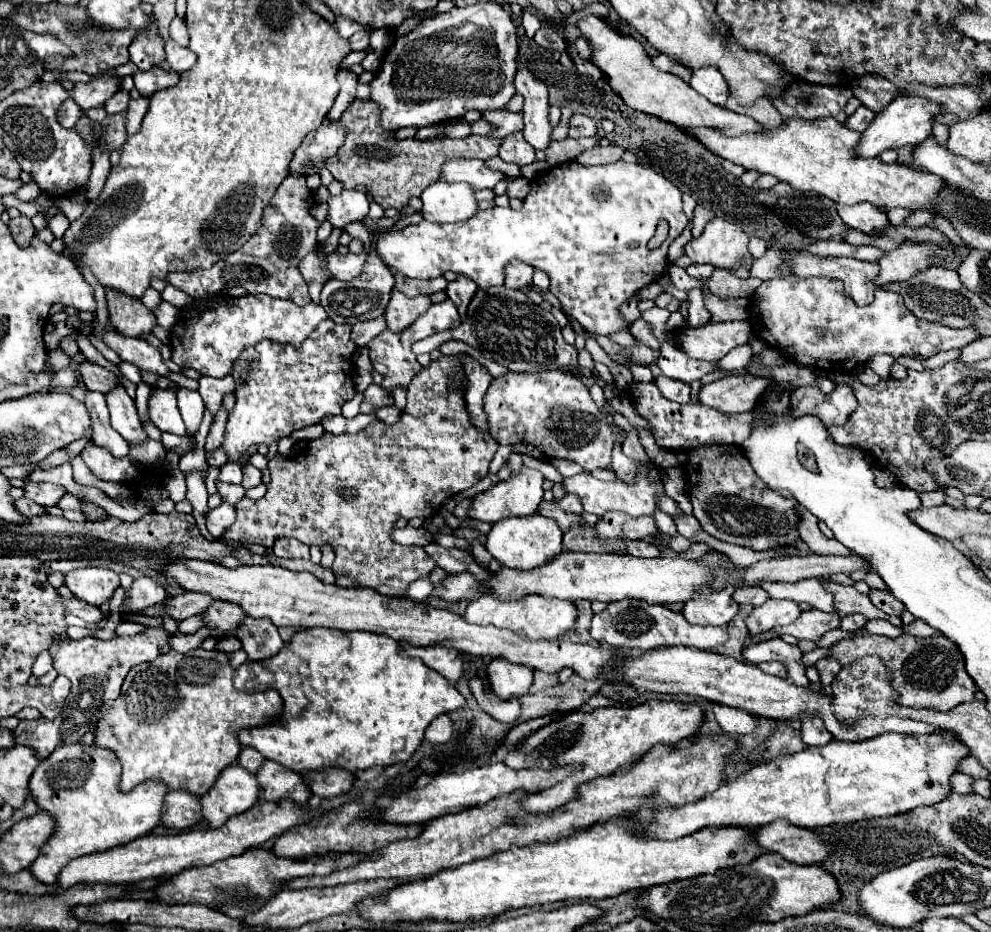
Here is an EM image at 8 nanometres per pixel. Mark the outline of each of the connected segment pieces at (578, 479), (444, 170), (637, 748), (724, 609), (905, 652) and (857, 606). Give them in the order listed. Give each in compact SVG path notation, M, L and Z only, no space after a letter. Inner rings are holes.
M639 463L639 477L637 477L637 481L633 485L625 485L619 479L615 479L615 481L599 481L589 471L583 471L579 475L573 475L573 477L565 479L565 491L579 495L581 503L583 503L583 509L587 513L603 515L605 511L623 511L623 513L627 513L631 517L641 517L641 515L653 515L657 511L655 495L663 493L663 483L649 483L647 481L647 467L643 463Z
M451 159L441 167L441 181L445 183L469 183L473 189L493 189L501 179L505 179L503 173L491 171L485 167L481 159Z
M645 701L633 707L599 707L593 711L575 711L561 715L551 721L547 727L537 729L529 735L523 745L509 751L505 757L505 765L511 769L523 767L539 767L539 769L555 769L569 763L583 763L583 769L577 769L565 781L539 791L535 795L527 795L523 807L531 813L551 813L563 803L577 797L577 785L591 781L595 777L607 777L615 771L635 763L657 743L679 743L681 739L695 737L703 723L703 711L695 703L677 703L677 701Z
M723 587L717 591L705 591L705 595L693 595L685 601L683 615L689 623L697 625L727 625L739 611L739 605L733 601L735 587Z
M903 633L897 639L883 637L883 635L863 635L855 639L843 639L833 645L831 657L835 657L841 665L853 663L855 659L861 659L865 655L877 655L883 659L883 663L889 667L893 675L893 687L897 691L897 701L907 707L935 707L939 711L949 711L961 703L973 701L975 697L975 683L965 671L963 655L957 651L957 645L953 645L951 639L945 639L945 635L919 639L913 635Z
M829 579L821 581L825 591L833 595L833 607L841 613L841 615L851 615L851 613L861 613L867 619L889 619L890 623L895 626L902 627L901 617L889 616L883 613L881 609L877 609L869 595L863 595L859 591L855 591L849 585L841 585L841 583L833 583Z

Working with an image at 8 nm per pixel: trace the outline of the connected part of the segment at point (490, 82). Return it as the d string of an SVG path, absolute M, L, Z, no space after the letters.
M481 1L477 5L469 5L469 7L453 7L449 13L437 15L435 19L427 19L421 25L417 25L409 35L403 35L399 39L395 39L395 43L389 47L389 51L385 53L385 61L377 73L377 79L371 83L371 99L377 101L381 105L381 113L383 113L383 127L389 131L397 131L401 127L427 127L427 125L435 125L435 123L445 123L445 121L457 121L461 119L467 111L499 111L505 109L505 103L509 103L509 99L515 95L515 87L513 87L513 79L515 79L515 59L517 59L517 33L515 33L515 25L511 23L509 13L493 3L493 1Z

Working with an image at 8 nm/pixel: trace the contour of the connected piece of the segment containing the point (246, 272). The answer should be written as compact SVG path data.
M287 175L285 181L277 187L269 207L265 207L261 217L261 227L257 233L233 255L227 255L221 263L215 263L211 269L197 269L197 271L183 271L183 273L169 273L169 283L193 299L201 299L205 295L223 293L231 287L245 287L249 293L265 293L279 299L289 299L295 305L307 305L311 301L307 293L307 283L303 281L297 265L299 261L317 247L317 227L309 213L309 205L313 203L311 191L305 179Z

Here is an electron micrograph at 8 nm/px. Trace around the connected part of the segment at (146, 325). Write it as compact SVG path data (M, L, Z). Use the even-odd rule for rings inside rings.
M105 289L105 297L109 307L109 321L123 335L139 337L143 333L149 333L157 323L153 311L147 309L141 299L133 299L131 295L113 289Z

